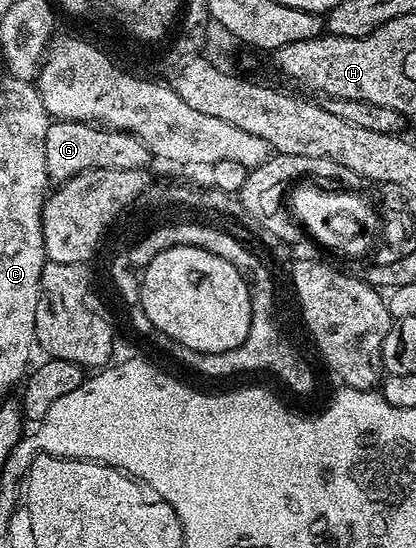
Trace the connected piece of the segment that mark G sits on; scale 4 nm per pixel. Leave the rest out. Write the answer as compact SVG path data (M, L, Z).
M59 119L51 122L48 133L44 137L44 165L48 177L55 184L64 183L67 179L76 177L85 171L107 167L108 169L136 169L145 168L146 162L151 162L150 151L143 143L126 131L111 131L109 127L99 127L92 123L77 123L76 121L64 121Z

